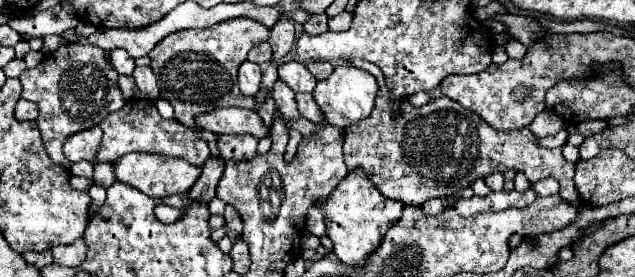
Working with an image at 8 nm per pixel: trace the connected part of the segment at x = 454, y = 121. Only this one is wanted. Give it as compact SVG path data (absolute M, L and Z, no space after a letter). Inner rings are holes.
M361 59L347 61L371 73L377 79L379 91L371 115L345 129L345 163L349 171L363 169L385 197L405 205L423 205L427 199L451 197L457 191L467 189L475 179L485 179L495 171L503 173L507 169L515 169L521 171L531 183L545 177L557 179L561 185L561 199L579 205L579 193L575 191L573 183L575 163L569 163L561 155L561 149L539 147L531 129L511 133L495 131L483 119L479 119L479 115L463 109L459 103L447 97L435 97L419 109L407 107L407 101L403 101L403 115L401 119L393 121L387 85L379 67Z

